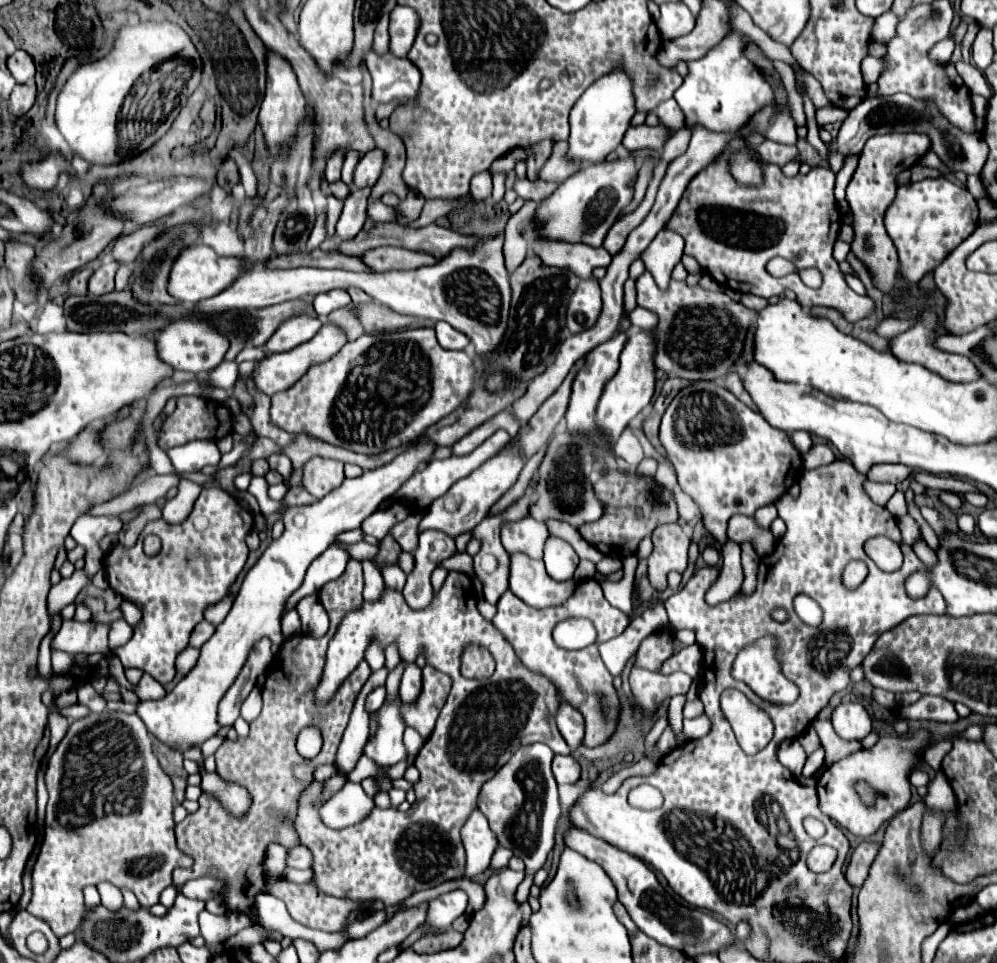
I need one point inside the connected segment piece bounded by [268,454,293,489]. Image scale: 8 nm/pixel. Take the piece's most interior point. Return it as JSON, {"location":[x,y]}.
{"location":[279,462]}

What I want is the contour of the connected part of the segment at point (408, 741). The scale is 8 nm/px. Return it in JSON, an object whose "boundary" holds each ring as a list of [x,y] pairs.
{"boundary":[[[407,727],[404,731],[403,742],[407,752],[414,756],[417,755],[417,752],[421,750],[421,746],[423,746],[423,738],[419,736],[419,732],[415,732],[415,730],[410,727]]]}

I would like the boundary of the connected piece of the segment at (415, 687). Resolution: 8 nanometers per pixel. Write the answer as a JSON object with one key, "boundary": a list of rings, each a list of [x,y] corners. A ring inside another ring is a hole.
{"boundary":[[[407,664],[405,672],[403,672],[401,686],[399,686],[399,694],[401,694],[403,704],[415,704],[415,700],[421,694],[421,686],[423,686],[421,668],[415,664]]]}

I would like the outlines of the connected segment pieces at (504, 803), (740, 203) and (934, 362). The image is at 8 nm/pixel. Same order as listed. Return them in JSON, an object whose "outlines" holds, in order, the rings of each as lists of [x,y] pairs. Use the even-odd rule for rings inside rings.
{"outlines":[[[[537,742],[521,746],[513,754],[513,758],[493,776],[493,780],[483,784],[479,794],[479,810],[487,816],[491,830],[499,838],[499,844],[511,848],[513,854],[525,862],[525,880],[517,888],[519,902],[525,902],[529,898],[533,876],[543,868],[553,848],[553,836],[557,820],[561,816],[557,782],[551,772],[551,758],[553,752],[545,744]]],[[[733,138],[727,148],[689,182],[665,228],[677,232],[685,240],[685,254],[693,256],[709,276],[729,290],[775,298],[789,288],[797,294],[797,302],[803,308],[819,304],[841,310],[849,322],[865,318],[873,310],[873,300],[855,294],[847,286],[833,258],[833,244],[841,226],[841,212],[833,196],[835,172],[819,166],[811,168],[807,176],[797,174],[795,178],[787,178],[779,166],[763,164],[761,184],[741,184],[727,172],[727,162],[741,150],[749,152],[751,158],[759,156],[745,140]],[[825,202],[827,208],[823,208]],[[775,256],[793,262],[795,272],[783,278],[771,276],[765,266]],[[803,268],[817,268],[823,274],[823,286],[817,290],[805,286],[799,278],[799,270]]],[[[925,312],[923,320],[915,322],[915,326],[911,330],[907,330],[907,332],[903,332],[891,340],[891,354],[903,362],[921,364],[921,366],[937,372],[939,376],[943,376],[945,380],[951,380],[951,382],[975,382],[975,380],[979,380],[981,372],[977,370],[977,366],[967,356],[947,354],[947,352],[933,348],[933,338],[935,338],[933,326],[935,326],[935,322],[937,322],[937,316],[933,312]]]]}

